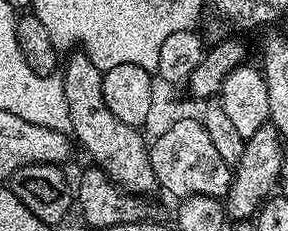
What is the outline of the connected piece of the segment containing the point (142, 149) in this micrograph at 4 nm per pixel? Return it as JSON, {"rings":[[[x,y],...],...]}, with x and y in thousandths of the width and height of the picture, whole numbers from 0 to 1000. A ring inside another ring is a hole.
{"rings":[[[257,216],[243,247],[226,247],[222,290],[212,299],[215,346],[208,377],[222,390],[222,424],[236,424],[236,485],[243,550],[260,610],[285,619],[285,641],[316,675],[323,723],[389,784],[413,797],[438,831],[497,840],[549,814],[549,775],[528,745],[514,606],[503,606],[483,558],[444,545],[375,476],[361,442],[354,385],[358,299],[337,294],[306,255],[295,225]],[[229,277],[229,299],[226,294]]]}

